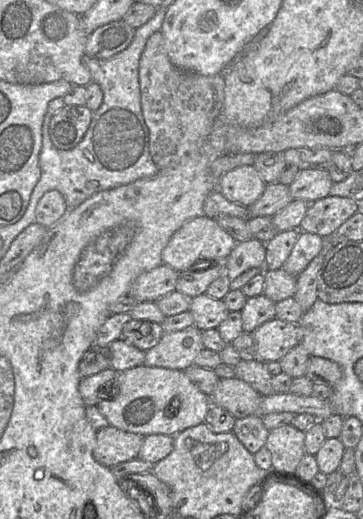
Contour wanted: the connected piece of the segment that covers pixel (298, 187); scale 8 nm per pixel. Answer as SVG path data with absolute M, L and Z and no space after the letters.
M326 169L299 170L289 185L294 200L315 202L329 195L333 181Z

